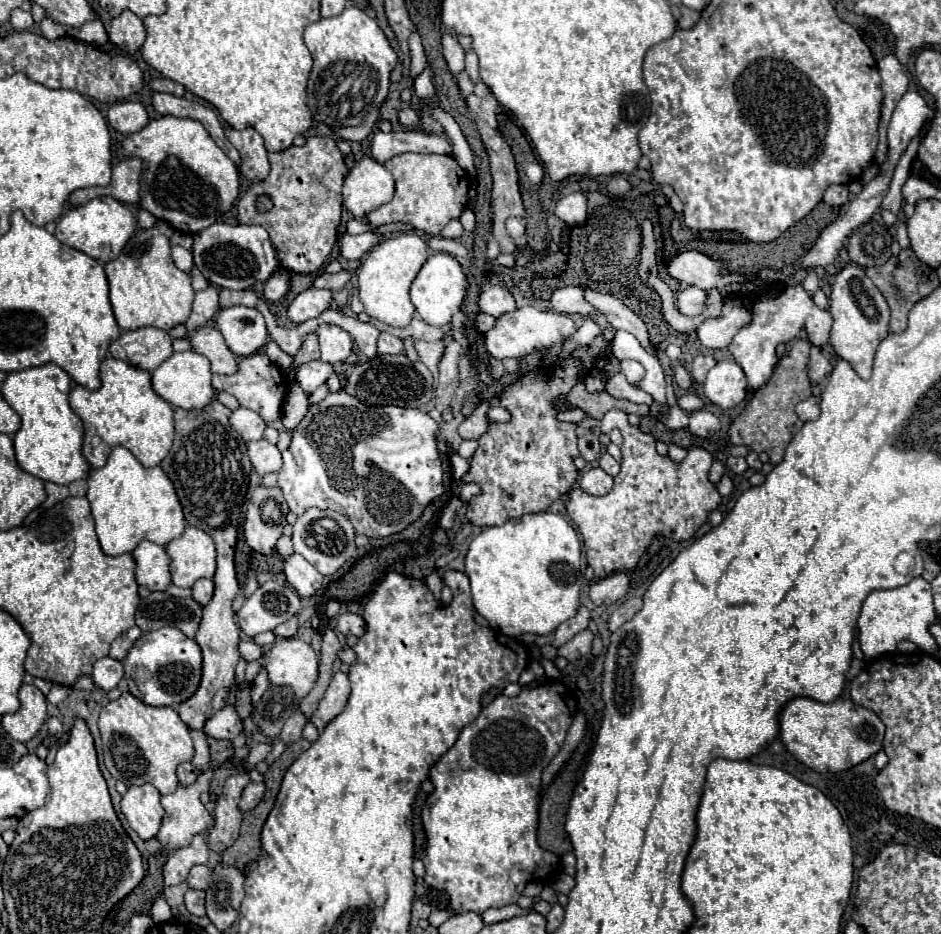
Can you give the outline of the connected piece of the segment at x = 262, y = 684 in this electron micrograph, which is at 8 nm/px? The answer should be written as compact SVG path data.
M261 668L259 674L257 674L257 678L255 678L253 684L251 684L251 698L253 698L255 704L259 702L261 694L265 692L265 688L267 688L267 672L265 672L265 668Z

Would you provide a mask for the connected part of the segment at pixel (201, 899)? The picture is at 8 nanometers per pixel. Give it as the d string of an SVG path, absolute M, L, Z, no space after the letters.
M187 890L185 906L191 914L203 916L205 914L205 892L203 890Z

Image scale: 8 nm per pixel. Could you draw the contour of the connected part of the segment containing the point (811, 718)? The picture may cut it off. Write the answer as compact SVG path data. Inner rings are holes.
M793 698L779 714L779 726L781 726L781 740L787 746L787 750L803 764L817 772L843 772L849 770L863 760L875 756L883 748L883 734L885 724L879 720L879 716L873 710L867 710L863 706L853 704L851 700L837 698L831 704L823 704L811 698Z

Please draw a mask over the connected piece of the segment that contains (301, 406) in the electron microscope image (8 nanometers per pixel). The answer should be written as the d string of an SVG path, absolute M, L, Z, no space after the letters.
M293 382L289 386L289 394L287 394L287 400L283 404L283 416L281 416L281 422L287 430L293 430L301 420L303 416L307 414L309 406L307 406L307 394L297 386L297 382Z

